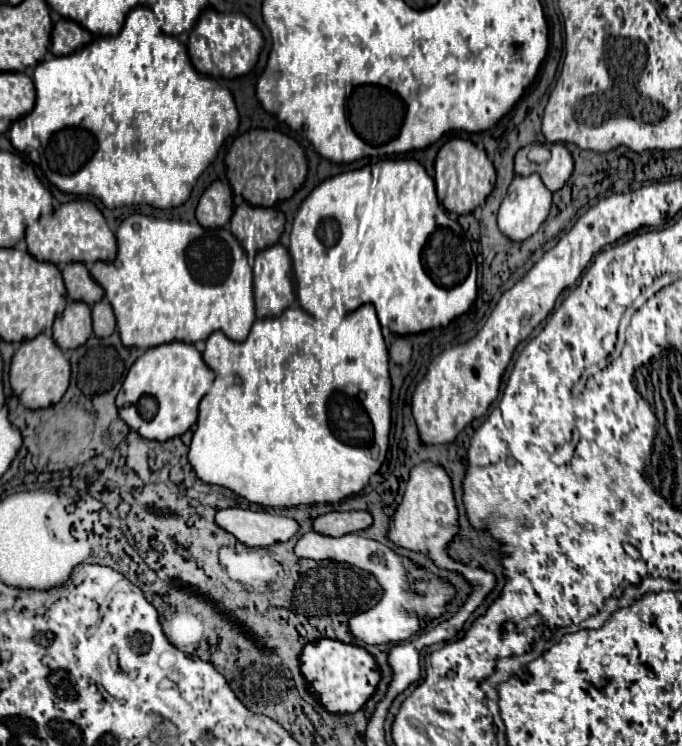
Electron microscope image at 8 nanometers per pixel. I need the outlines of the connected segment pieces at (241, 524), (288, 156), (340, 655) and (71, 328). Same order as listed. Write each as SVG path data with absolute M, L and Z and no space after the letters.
M242 508L220 510L214 522L246 548L266 548L276 542L286 542L298 530L296 520L292 518Z
M250 130L238 136L226 154L230 186L252 206L274 206L278 200L288 200L304 184L306 172L308 164L300 144L276 130Z
M330 638L308 642L304 646L304 650L300 652L300 672L306 680L308 692L314 694L330 714L358 712L364 706L364 702L372 696L380 680L376 660L364 648L342 644Z
M70 302L54 322L54 342L62 350L76 350L92 334L90 308L84 302Z

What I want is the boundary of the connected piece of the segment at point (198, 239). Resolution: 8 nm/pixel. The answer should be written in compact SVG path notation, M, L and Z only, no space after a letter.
M144 214L128 216L116 230L118 256L114 264L96 262L90 270L92 278L104 288L106 298L116 314L120 340L124 346L152 348L166 342L198 342L220 330L230 340L244 342L256 314L252 298L252 268L248 266L244 248L228 228L208 230L198 222L162 220Z

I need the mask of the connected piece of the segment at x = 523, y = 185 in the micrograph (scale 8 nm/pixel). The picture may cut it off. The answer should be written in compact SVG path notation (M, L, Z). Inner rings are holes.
M538 174L530 176L516 176L508 188L508 194L498 210L498 228L510 242L524 242L534 236L540 224L546 220L552 204L552 192L542 184Z

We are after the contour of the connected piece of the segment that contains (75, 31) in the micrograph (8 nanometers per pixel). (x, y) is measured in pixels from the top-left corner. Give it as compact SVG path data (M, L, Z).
M62 18L54 24L54 32L52 32L52 54L54 56L70 54L70 52L86 46L88 42L92 42L92 34L88 30L84 30L80 24L66 20L66 18Z

